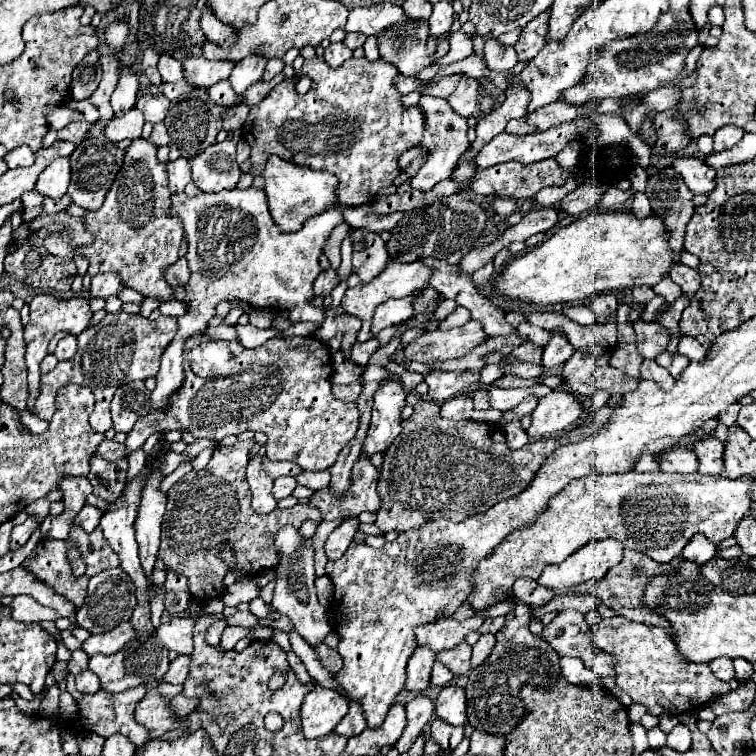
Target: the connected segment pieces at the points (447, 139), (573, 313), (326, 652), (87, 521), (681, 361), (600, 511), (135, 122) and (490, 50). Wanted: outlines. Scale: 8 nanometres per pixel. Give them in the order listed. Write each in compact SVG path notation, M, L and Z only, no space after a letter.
M423 95L419 101L419 109L423 113L425 119L425 133L419 141L419 147L425 149L427 153L427 161L425 165L417 171L417 175L411 179L411 187L413 189L421 189L427 191L431 189L435 183L451 177L451 169L455 167L457 159L469 149L469 139L467 139L467 117L461 117L459 113L455 113L449 105L447 99L441 97L433 97L433 95Z
M573 305L571 309L565 309L563 311L569 319L581 323L581 325L595 325L595 313L589 309L589 307L579 307L579 305Z
M325 643L319 645L315 651L317 651L317 655L321 657L321 663L323 663L323 667L325 667L327 671L331 671L331 673L339 673L339 669L343 667L343 661L341 661L341 657L339 657L337 651L329 649Z
M85 505L85 507L77 513L77 517L75 517L75 525L83 527L85 531L93 531L93 529L99 525L101 517L103 517L103 511L101 511L101 509L97 509L97 507L93 507L93 505Z
M659 353L659 357L655 357L655 361L665 367L673 377L679 377L679 373L683 373L683 369L689 365L689 359L681 353Z
M615 473L615 475L587 475L579 481L571 481L563 493L555 495L549 501L549 507L545 513L537 517L533 525L521 531L513 531L497 549L491 557L483 559L479 563L479 569L475 569L475 577L471 579L473 589L467 597L467 603L473 609L485 609L495 603L503 601L513 601L513 583L519 577L531 577L537 579L541 577L543 569L547 565L555 565L565 561L571 553L575 553L581 545L589 541L599 541L605 537L613 537L621 541L627 549L635 549L645 553L657 563L667 563L673 557L681 555L683 547L689 543L689 539L695 533L703 533L711 543L721 543L723 539L731 537L735 527L739 525L741 517L751 515L751 499L747 495L747 487L751 485L749 477L739 477L739 479L725 479L721 475L701 475L701 473L689 473L689 475L679 475L679 473Z
M133 107L127 115L111 119L111 125L107 125L107 129L105 129L105 137L115 143L119 143L123 139L139 139L143 123L145 123L143 113Z
M488 39L484 44L484 60L486 65L494 70L500 72L510 72L517 63L516 51L509 45L501 45L495 39Z

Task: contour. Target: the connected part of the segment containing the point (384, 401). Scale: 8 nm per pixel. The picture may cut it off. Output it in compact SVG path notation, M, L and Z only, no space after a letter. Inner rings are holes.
M387 381L379 385L373 397L373 417L363 441L361 455L371 457L375 453L385 453L389 445L401 433L401 411L405 407L405 391L397 381Z

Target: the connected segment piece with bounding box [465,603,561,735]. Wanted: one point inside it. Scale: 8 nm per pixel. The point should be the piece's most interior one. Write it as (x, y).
(493, 704)

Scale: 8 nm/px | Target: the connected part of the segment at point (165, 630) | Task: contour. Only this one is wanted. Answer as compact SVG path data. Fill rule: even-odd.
M167 611L161 617L161 625L155 631L155 637L169 649L183 655L191 655L193 651L193 627L195 619L181 617L181 615L169 615Z

